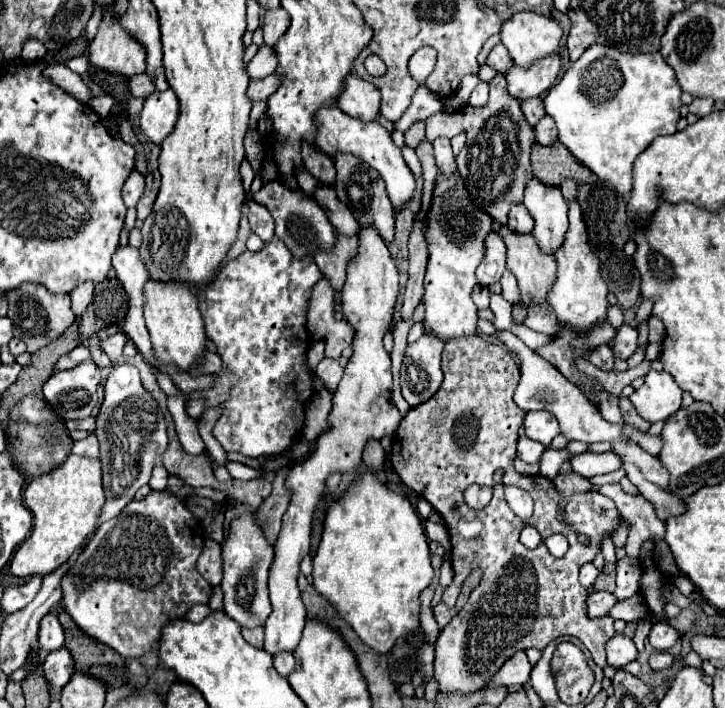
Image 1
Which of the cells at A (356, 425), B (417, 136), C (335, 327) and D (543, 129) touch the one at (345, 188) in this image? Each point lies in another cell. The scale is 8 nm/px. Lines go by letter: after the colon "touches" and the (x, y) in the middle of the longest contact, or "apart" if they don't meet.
A: touches (377, 232)
B: apart
C: apart
D: apart

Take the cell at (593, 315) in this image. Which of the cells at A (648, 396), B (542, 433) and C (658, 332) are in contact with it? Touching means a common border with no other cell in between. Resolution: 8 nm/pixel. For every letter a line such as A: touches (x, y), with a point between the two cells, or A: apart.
A: apart
B: apart
C: apart

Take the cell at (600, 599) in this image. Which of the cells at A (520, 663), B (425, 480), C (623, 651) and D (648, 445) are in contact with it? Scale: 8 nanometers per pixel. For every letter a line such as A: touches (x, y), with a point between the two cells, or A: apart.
A: apart
B: touches (587, 609)
C: apart
D: apart

